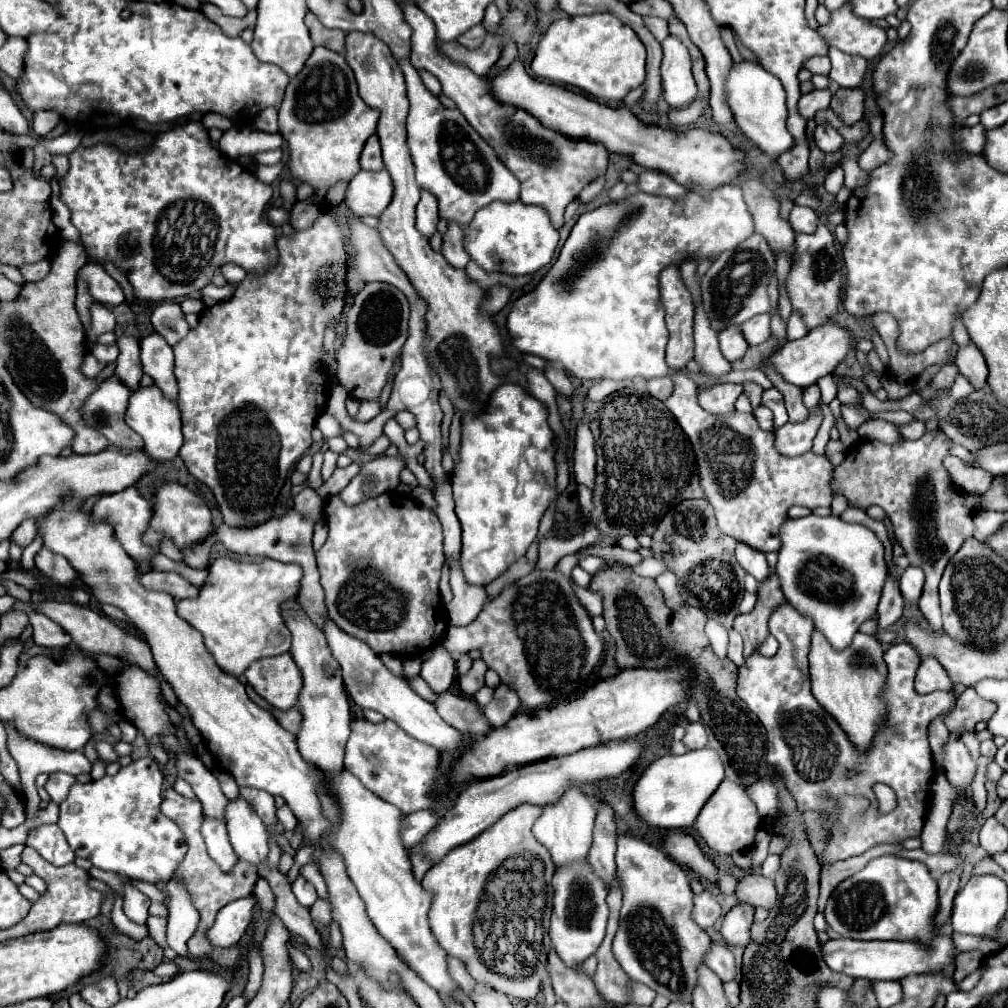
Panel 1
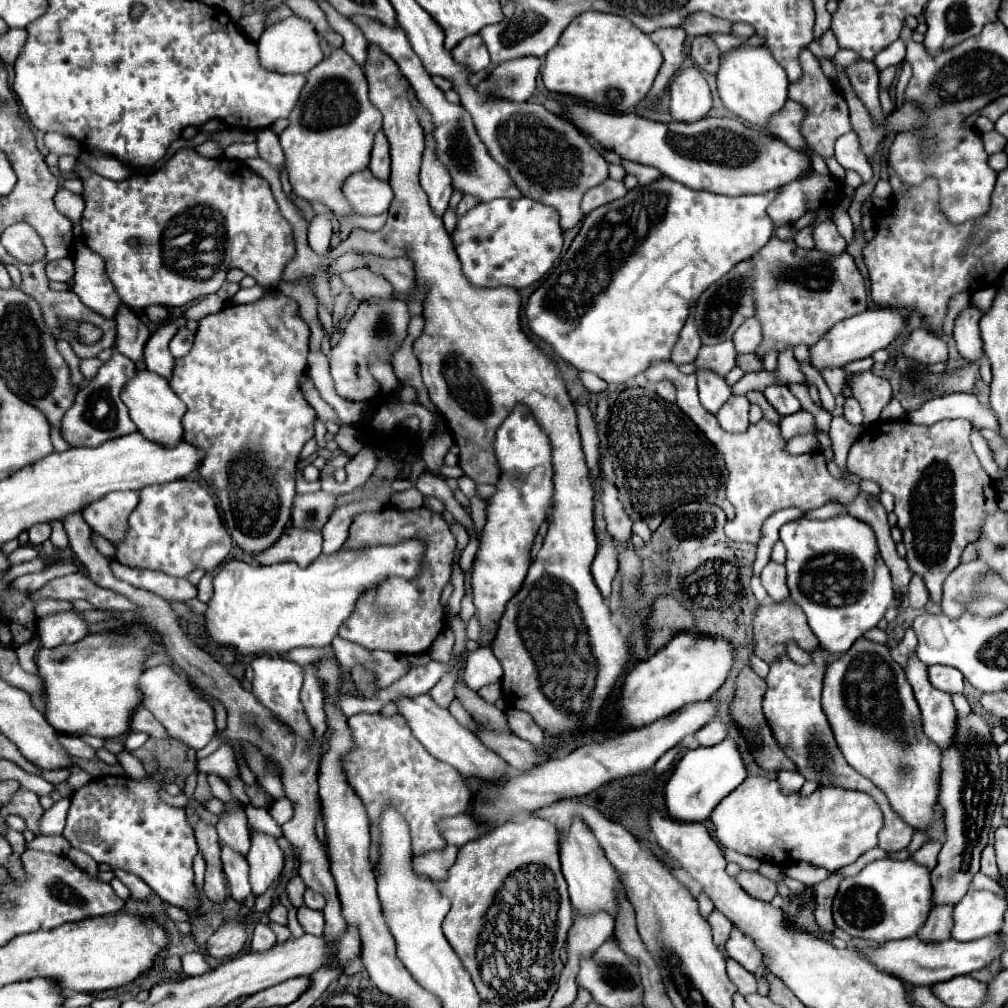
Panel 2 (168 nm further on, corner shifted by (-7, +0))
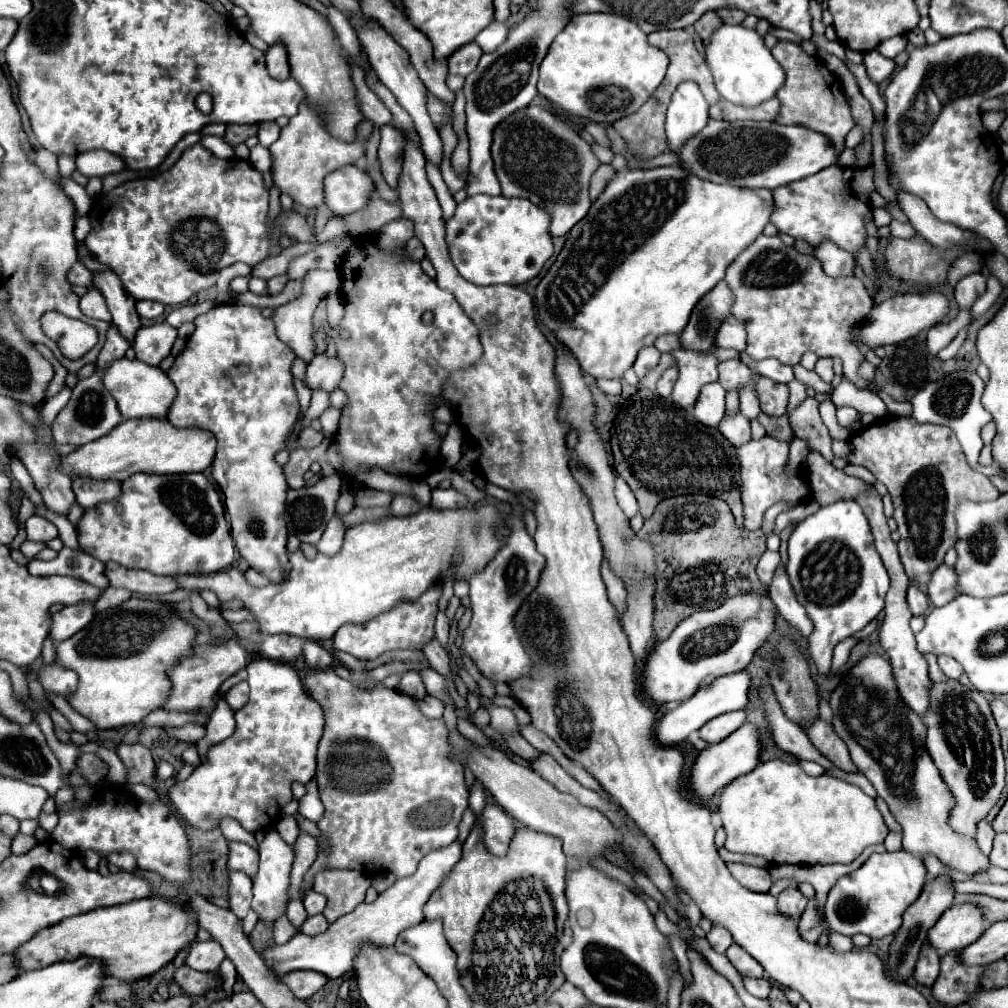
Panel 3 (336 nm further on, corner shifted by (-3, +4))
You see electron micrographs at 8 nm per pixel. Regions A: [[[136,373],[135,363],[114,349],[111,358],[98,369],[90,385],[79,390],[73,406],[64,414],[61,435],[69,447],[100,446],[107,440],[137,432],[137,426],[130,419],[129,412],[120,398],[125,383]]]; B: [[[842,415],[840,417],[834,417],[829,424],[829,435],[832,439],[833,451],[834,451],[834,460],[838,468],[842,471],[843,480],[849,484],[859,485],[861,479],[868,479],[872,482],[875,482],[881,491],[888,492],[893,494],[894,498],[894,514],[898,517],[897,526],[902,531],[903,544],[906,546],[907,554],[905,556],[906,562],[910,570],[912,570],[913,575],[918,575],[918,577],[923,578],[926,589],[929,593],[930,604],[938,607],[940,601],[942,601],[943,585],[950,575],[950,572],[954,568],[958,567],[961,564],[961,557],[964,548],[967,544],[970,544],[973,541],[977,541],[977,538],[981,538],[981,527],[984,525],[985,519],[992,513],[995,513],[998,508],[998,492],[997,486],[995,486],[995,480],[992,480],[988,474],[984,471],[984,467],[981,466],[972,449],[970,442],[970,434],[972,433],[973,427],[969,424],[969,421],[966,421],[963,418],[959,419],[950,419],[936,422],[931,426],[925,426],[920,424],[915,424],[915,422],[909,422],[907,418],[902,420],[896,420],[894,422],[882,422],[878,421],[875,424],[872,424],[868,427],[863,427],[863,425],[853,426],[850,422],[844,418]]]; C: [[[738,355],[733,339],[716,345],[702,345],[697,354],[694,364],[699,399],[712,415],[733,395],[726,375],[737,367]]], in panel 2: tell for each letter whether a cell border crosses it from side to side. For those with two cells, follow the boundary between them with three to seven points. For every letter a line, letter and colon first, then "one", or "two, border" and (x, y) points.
A: one
B: two, border (864, 428), (851, 444), (846, 457), (846, 467), (860, 479)
C: two, border (697, 371), (701, 368), (707, 368), (725, 377)

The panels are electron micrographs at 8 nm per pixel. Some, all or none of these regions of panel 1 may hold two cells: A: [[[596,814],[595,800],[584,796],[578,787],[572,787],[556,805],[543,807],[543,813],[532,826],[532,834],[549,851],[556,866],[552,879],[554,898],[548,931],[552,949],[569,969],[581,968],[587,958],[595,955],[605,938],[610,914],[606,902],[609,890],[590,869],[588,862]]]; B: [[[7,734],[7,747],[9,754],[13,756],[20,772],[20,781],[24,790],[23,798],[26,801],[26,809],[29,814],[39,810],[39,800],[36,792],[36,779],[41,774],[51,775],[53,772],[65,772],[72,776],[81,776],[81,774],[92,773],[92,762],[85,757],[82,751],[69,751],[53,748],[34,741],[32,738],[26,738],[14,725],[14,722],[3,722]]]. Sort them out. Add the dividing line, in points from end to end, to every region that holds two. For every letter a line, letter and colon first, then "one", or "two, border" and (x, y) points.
A: two, border (587, 861), (576, 861), (573, 864), (556, 869)
B: one

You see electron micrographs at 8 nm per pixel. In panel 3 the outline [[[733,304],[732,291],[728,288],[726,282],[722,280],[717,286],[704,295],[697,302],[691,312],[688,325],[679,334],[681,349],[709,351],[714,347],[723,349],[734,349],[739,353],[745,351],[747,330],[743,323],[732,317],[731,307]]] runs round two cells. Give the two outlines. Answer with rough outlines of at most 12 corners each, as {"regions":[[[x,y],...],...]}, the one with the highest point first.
{"regions":[[[722,280],[697,302],[681,349],[709,351],[732,291]],[[729,315],[720,323],[714,347],[745,351],[747,330]]]}

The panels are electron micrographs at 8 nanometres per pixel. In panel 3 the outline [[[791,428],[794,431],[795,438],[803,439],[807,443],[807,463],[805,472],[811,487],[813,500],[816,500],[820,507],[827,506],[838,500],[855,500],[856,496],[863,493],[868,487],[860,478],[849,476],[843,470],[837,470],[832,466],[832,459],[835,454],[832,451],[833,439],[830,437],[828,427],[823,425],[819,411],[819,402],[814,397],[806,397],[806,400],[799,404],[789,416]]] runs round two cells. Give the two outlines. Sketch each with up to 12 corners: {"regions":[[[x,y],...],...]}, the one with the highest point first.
{"regions":[[[806,397],[789,416],[795,438],[832,462],[833,439],[819,402]],[[807,447],[805,472],[820,507],[868,487]]]}

